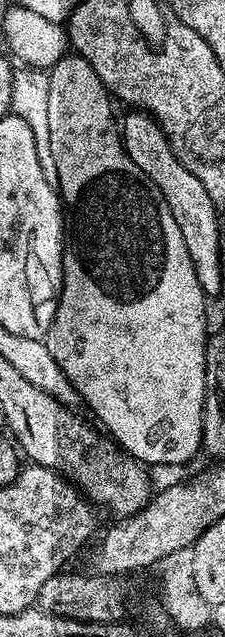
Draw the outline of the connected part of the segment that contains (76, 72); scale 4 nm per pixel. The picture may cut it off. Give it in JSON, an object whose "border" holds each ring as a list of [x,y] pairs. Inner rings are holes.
{"border":[[[66,55],[61,57],[59,63],[55,63],[52,69],[48,70],[47,76],[49,79],[49,86],[47,87],[47,127],[51,131],[51,151],[55,154],[55,171],[59,171],[59,196],[63,202],[63,240],[65,242],[65,250],[63,251],[61,295],[57,302],[55,319],[51,323],[48,335],[43,338],[45,346],[51,351],[55,363],[59,363],[63,375],[67,375],[67,379],[75,387],[78,398],[80,398],[82,402],[86,401],[86,403],[93,408],[94,415],[101,420],[102,426],[100,425],[100,428],[104,430],[104,432],[108,434],[124,452],[149,467],[154,467],[153,465],[185,465],[196,455],[196,453],[200,454],[202,452],[201,416],[203,415],[203,399],[205,398],[205,343],[207,340],[207,332],[205,333],[205,301],[207,301],[207,294],[197,286],[198,276],[195,275],[195,267],[191,263],[191,255],[187,255],[187,243],[183,243],[183,231],[179,231],[179,223],[175,223],[175,215],[171,215],[171,211],[167,207],[163,195],[155,187],[155,183],[151,183],[149,176],[143,171],[139,171],[139,167],[135,167],[135,163],[131,163],[125,146],[121,143],[119,121],[118,118],[113,118],[114,102],[111,100],[109,90],[106,89],[104,83],[99,79],[99,75],[95,75],[95,67],[91,67],[91,63],[87,63],[87,59],[83,59],[76,55]],[[173,269],[185,269],[185,281],[189,285],[185,285],[184,279],[177,277],[177,273]]]}

